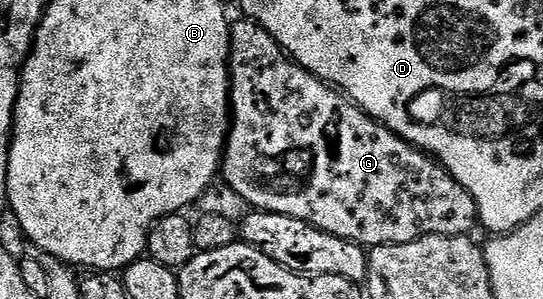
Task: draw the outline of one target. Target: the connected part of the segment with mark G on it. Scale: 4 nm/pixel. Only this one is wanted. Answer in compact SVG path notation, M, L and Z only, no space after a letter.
M247 18L233 23L232 50L228 58L228 82L230 85L230 127L228 139L224 146L222 161L222 180L229 184L252 210L286 214L290 218L298 218L302 222L312 224L318 230L326 230L326 234L334 234L343 240L362 244L369 249L382 244L405 244L421 240L424 236L468 236L472 227L478 224L478 209L474 198L462 187L456 179L435 159L425 158L407 140L396 136L384 124L379 124L373 116L367 116L353 100L348 99L343 92L329 86L312 72L306 71L295 60L289 58L280 43L267 32L261 24Z

